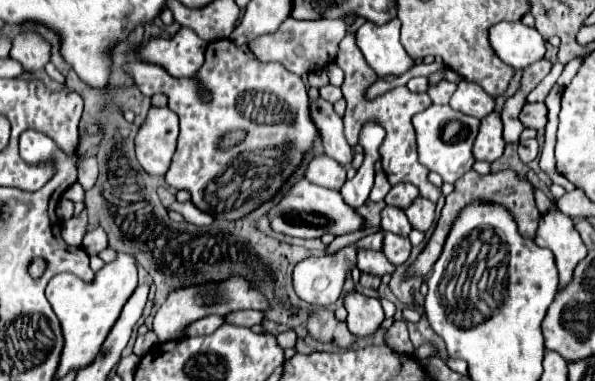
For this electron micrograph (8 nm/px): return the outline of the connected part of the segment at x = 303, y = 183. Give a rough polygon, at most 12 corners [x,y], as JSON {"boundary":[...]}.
{"boundary":[[299,180],[269,212],[299,238],[365,230],[337,190]]}

